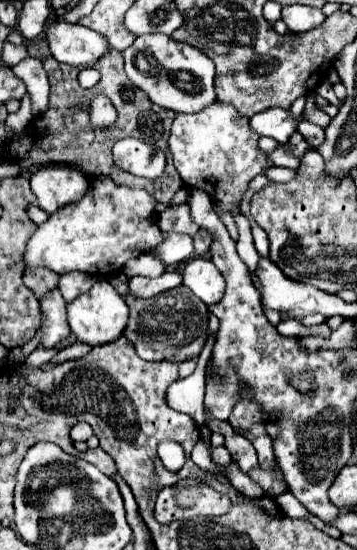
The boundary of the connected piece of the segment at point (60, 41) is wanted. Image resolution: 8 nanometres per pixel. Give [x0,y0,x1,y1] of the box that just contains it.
[46,21,110,67]

